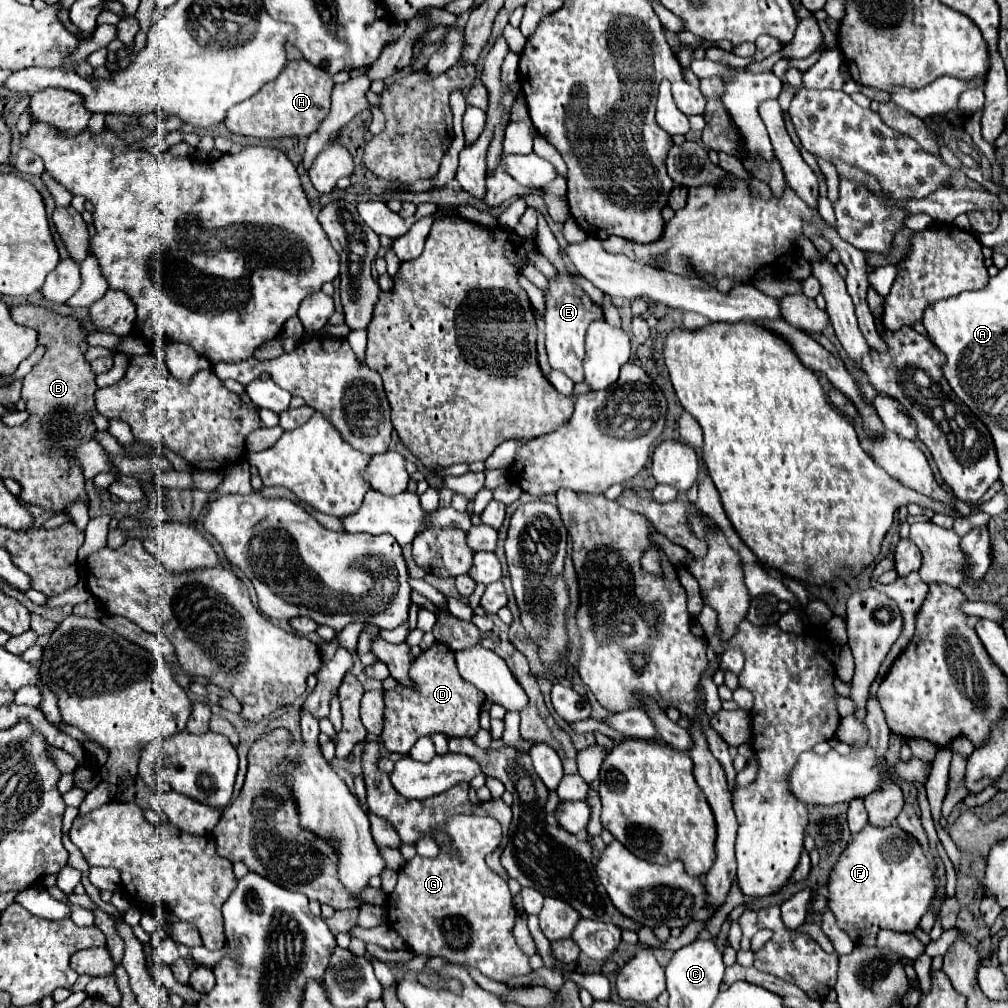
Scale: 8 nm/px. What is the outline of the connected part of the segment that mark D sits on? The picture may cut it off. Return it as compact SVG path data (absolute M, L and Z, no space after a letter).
M434 643L430 649L422 651L418 659L410 665L410 677L414 687L396 685L390 691L384 691L384 731L382 743L390 753L408 755L412 745L424 737L442 733L446 737L468 737L472 739L478 729L480 707L486 701L474 685L464 681L456 669L454 651L442 643Z

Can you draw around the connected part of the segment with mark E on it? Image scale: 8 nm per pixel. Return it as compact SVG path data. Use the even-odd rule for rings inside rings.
M556 273L554 279L548 279L548 291L544 293L546 301L546 353L548 353L548 363L552 369L558 369L566 373L574 383L580 383L584 379L584 369L582 369L582 359L584 359L584 337L586 329L592 321L602 317L602 307L596 305L582 287L574 283L572 273Z

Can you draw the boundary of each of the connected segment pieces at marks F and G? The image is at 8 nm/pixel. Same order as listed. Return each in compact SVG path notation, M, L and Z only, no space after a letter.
M866 825L860 833L856 833L828 877L828 909L834 913L838 927L844 929L856 945L876 945L876 935L880 929L912 933L918 927L920 917L926 913L932 897L934 877L918 841L900 827L892 825L884 829Z
M454 815L446 831L456 855L446 851L440 851L436 859L416 855L398 871L396 889L388 897L390 927L416 955L440 955L452 963L468 963L500 983L508 977L530 973L530 959L520 951L512 935L516 909L508 885L484 861L486 853L500 845L500 823L492 817Z

